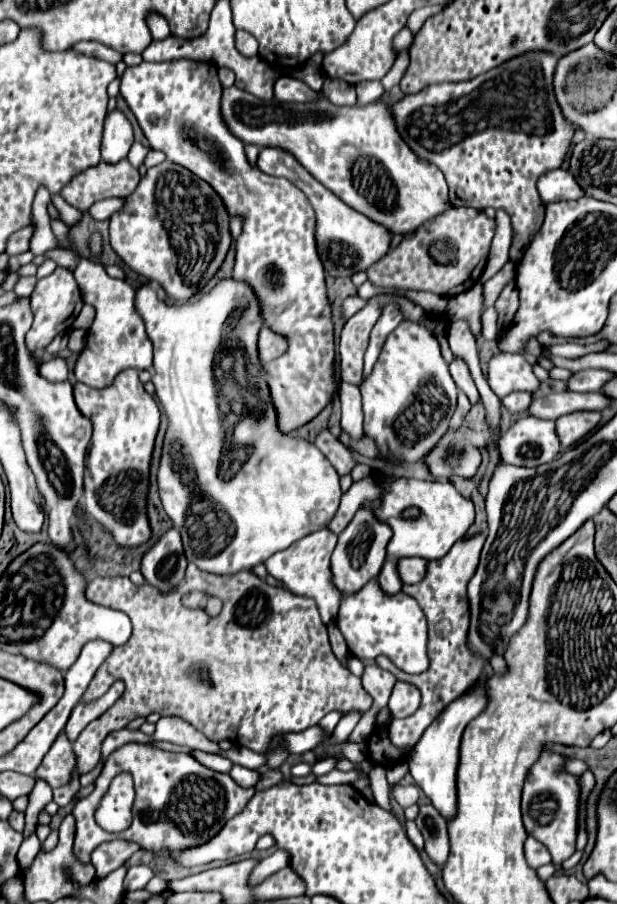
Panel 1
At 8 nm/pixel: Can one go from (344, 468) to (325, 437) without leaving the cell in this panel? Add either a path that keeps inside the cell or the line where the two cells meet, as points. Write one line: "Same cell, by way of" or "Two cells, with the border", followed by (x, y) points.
Same cell, by way of (346, 462)

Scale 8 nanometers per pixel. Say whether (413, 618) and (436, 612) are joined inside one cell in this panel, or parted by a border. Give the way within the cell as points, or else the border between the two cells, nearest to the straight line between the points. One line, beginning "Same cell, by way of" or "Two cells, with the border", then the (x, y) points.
Two cells, with the border (423, 672), (427, 671), (428, 668), (428, 622), (419, 603), (412, 596), (402, 591)

